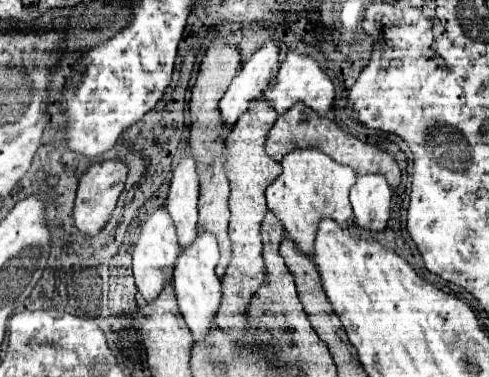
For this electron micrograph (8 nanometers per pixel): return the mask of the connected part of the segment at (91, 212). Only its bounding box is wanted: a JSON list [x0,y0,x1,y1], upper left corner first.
[74,159,128,235]

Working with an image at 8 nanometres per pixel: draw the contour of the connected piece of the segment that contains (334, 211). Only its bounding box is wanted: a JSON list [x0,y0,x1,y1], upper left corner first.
[266,149,356,255]

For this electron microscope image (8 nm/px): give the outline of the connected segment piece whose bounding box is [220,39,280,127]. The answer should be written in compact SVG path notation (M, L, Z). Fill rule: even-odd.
M266 39L262 49L258 49L238 71L230 89L220 101L220 115L226 127L234 127L250 103L260 99L264 87L272 81L272 75L278 71L280 49L274 39Z

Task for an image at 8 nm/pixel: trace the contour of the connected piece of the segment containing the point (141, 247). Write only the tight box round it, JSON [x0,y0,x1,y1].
[134,207,180,301]

